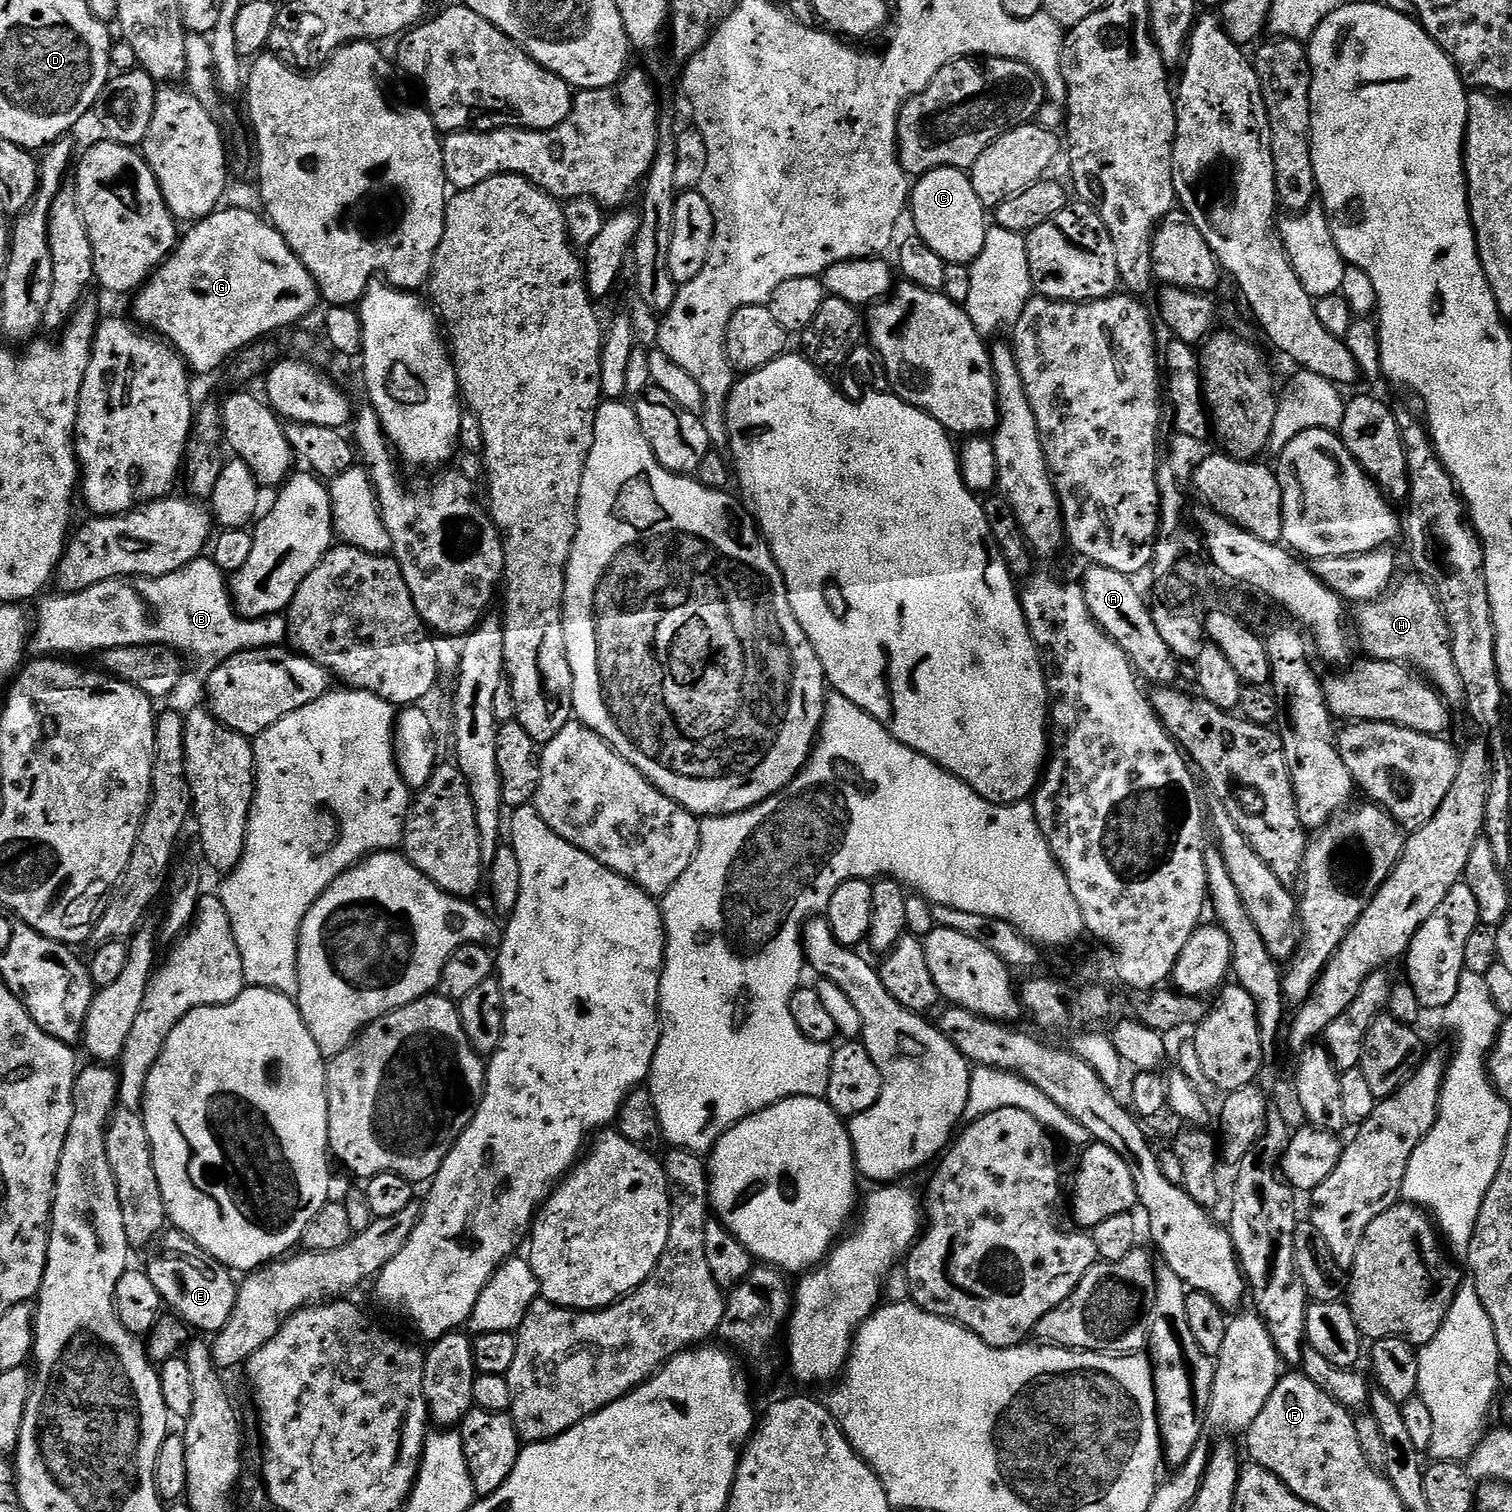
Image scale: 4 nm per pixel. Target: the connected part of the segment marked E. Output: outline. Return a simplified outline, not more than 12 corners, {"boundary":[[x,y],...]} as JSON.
{"boundary":[[168,1230],[146,1265],[161,1301],[197,1333],[230,1322],[238,1280]]}

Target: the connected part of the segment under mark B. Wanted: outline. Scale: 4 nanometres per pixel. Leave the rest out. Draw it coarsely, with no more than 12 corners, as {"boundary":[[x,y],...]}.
{"boundary":[[208,556],[39,599],[48,656],[166,645],[205,668],[279,647]]}

